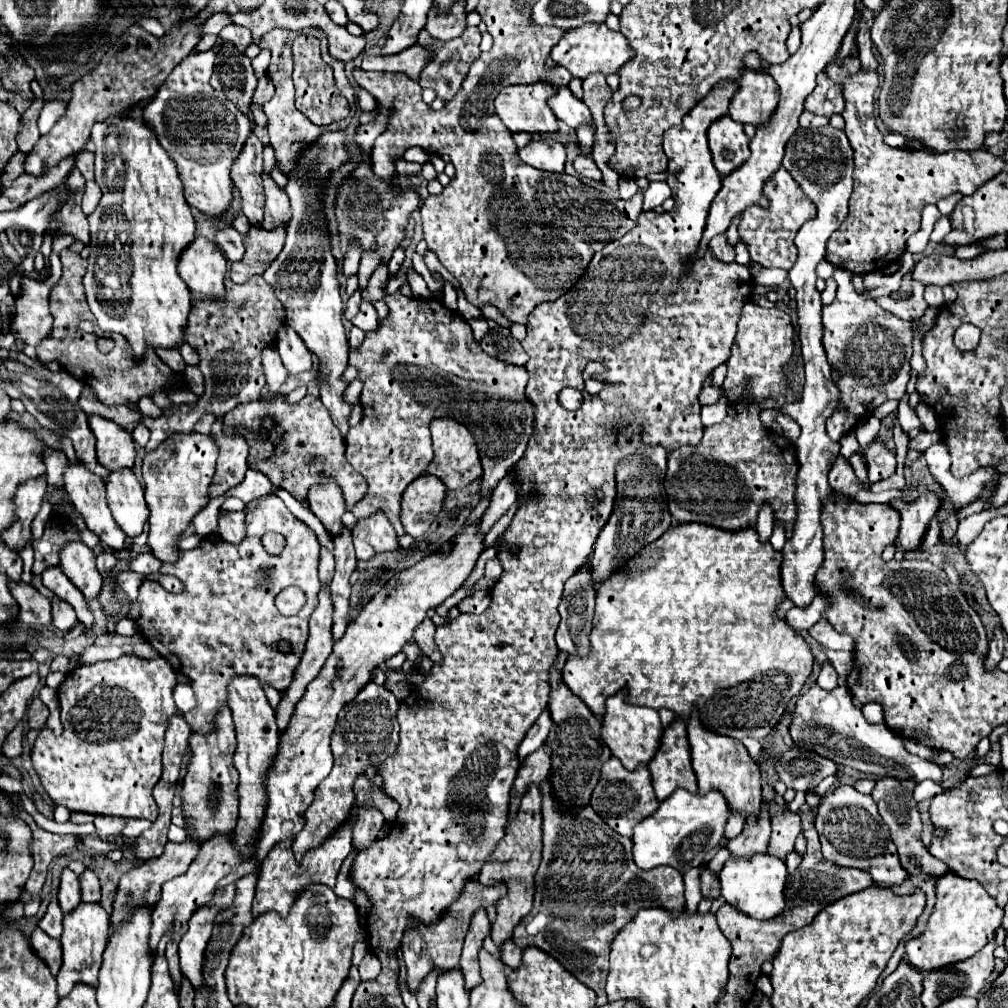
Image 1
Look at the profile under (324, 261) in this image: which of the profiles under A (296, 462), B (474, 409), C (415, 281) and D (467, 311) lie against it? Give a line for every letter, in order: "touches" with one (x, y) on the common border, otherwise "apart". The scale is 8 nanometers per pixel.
A: touches (331, 418)
B: touches (349, 355)
C: apart
D: apart

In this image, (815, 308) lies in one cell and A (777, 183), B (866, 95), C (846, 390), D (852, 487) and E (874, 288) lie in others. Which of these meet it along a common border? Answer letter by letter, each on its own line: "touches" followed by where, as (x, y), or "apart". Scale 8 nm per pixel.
A: touches (804, 222)
B: touches (851, 193)
C: touches (831, 414)
D: touches (828, 472)
E: apart

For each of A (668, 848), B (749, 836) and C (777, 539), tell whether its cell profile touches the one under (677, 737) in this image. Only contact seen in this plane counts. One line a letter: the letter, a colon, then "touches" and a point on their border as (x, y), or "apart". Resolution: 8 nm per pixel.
A: touches (675, 790)
B: apart
C: apart

